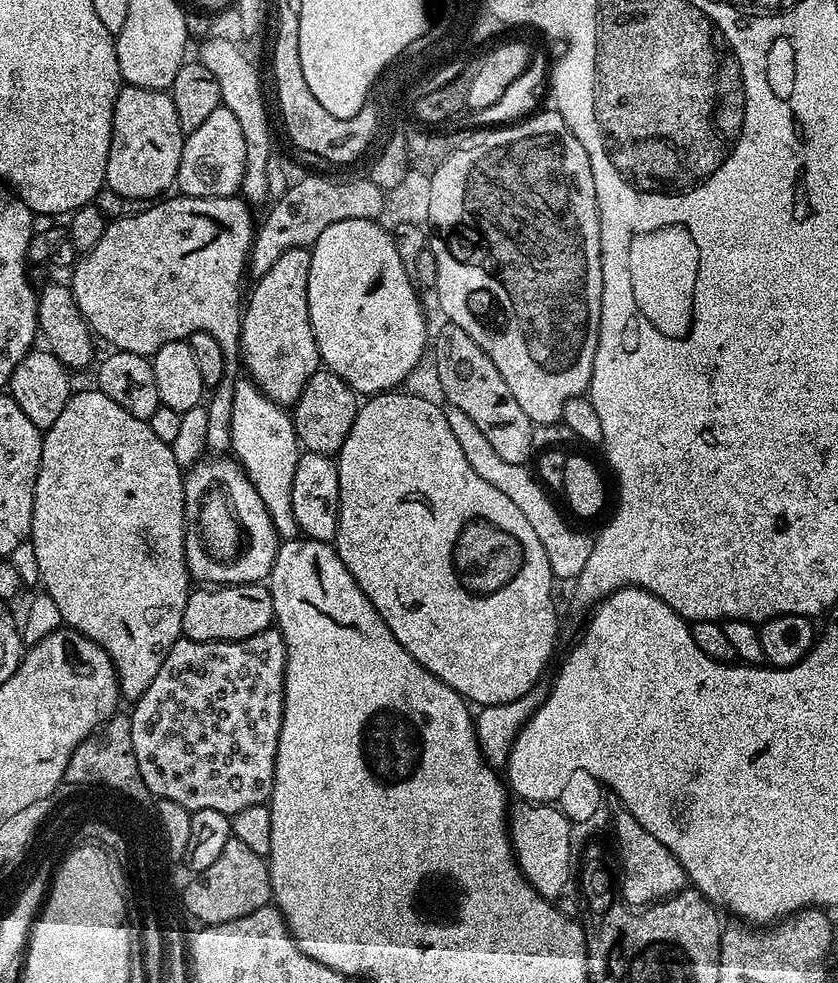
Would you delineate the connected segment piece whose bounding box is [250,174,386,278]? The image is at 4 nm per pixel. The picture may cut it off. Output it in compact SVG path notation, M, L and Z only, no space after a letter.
M307 174L298 186L290 186L285 193L276 198L272 204L274 205L273 208L265 214L264 221L261 224L259 221L250 249L251 275L253 272L253 277L264 276L266 270L270 270L270 266L274 266L274 262L278 262L278 258L282 258L282 254L286 254L286 250L311 249L322 234L322 230L334 226L334 222L342 222L343 220L379 221L380 215L383 213L385 193L385 189L374 186L374 182L367 178L361 178L361 180L327 180L324 176Z

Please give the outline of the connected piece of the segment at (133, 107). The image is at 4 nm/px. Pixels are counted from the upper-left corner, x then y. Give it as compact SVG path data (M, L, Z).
M121 87L112 107L112 137L104 175L107 187L126 199L148 202L163 197L167 193L164 191L175 185L185 135L182 126L178 126L178 110L174 110L174 102L167 91Z

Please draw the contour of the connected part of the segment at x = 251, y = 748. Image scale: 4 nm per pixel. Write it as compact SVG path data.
M273 626L254 634L254 638L245 640L223 640L222 642L194 642L193 640L178 639L166 654L166 662L158 670L154 682L142 698L138 698L131 705L130 719L132 729L130 738L134 742L134 758L138 758L138 770L141 783L154 797L169 800L185 808L188 813L198 810L218 810L223 816L232 817L250 806L267 805L272 794L274 782L274 766L276 765L276 751L278 750L278 734L282 730L282 714L284 713L284 671L286 670L286 646L280 629Z

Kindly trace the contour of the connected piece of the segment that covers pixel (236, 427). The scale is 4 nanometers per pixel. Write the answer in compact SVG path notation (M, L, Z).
M248 378L236 381L230 452L246 470L254 490L258 490L258 498L262 498L270 514L270 522L274 522L274 530L281 541L297 539L301 531L298 518L294 518L292 491L294 470L300 461L302 449L300 441L296 439L296 427L292 424L291 415Z

